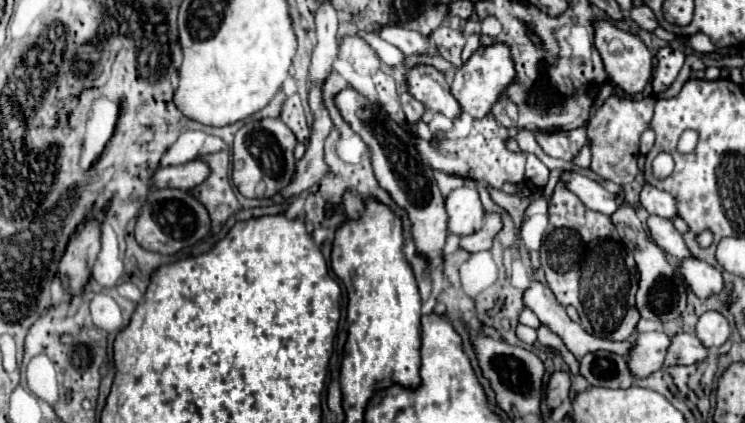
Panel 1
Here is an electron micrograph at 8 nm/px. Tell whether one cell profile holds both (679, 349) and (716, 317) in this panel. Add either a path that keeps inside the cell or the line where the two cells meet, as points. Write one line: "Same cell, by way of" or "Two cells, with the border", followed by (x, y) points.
Two cells, with the border (695, 333), (696, 336), (698, 336), (698, 338), (700, 338), (700, 340), (704, 343), (704, 346), (707, 346), (711, 351)

